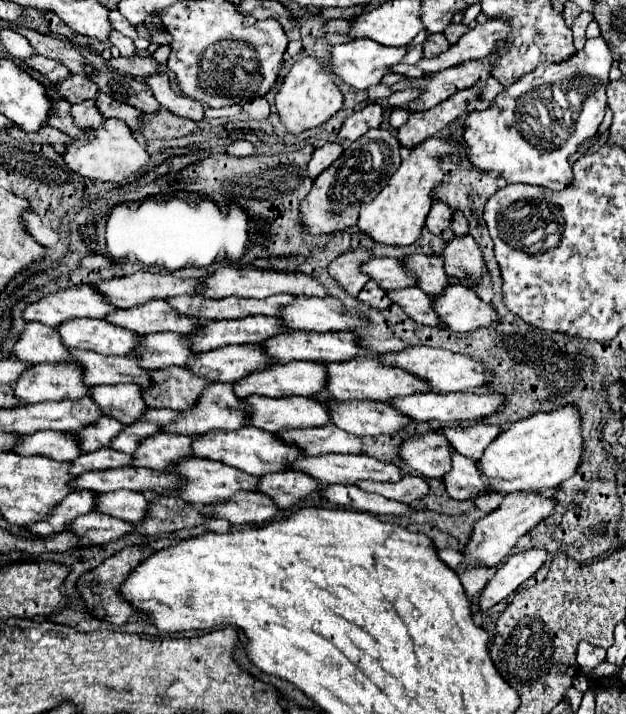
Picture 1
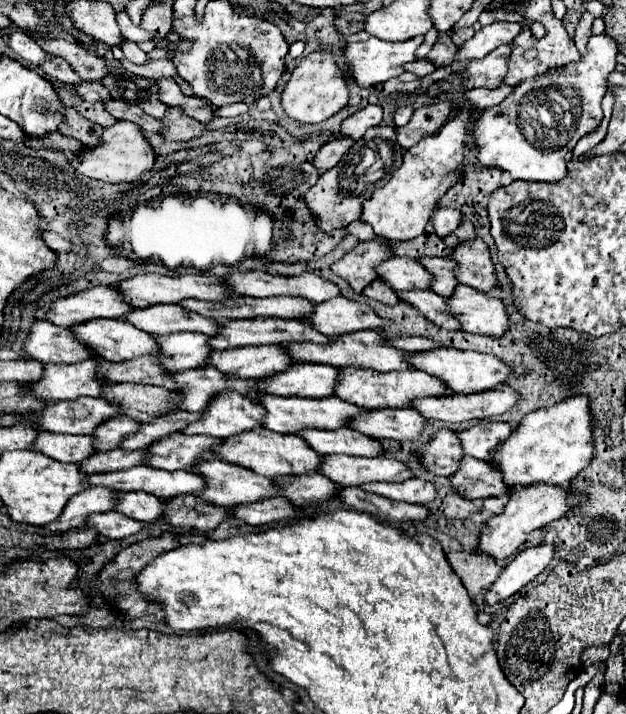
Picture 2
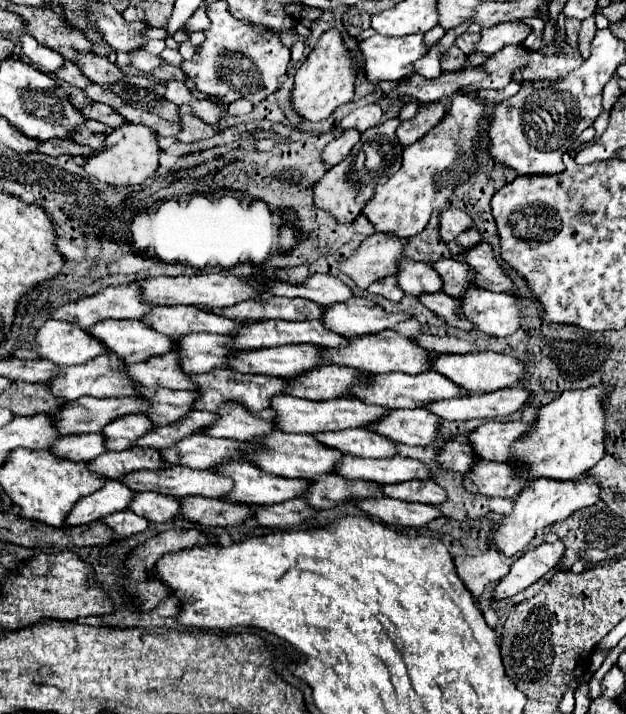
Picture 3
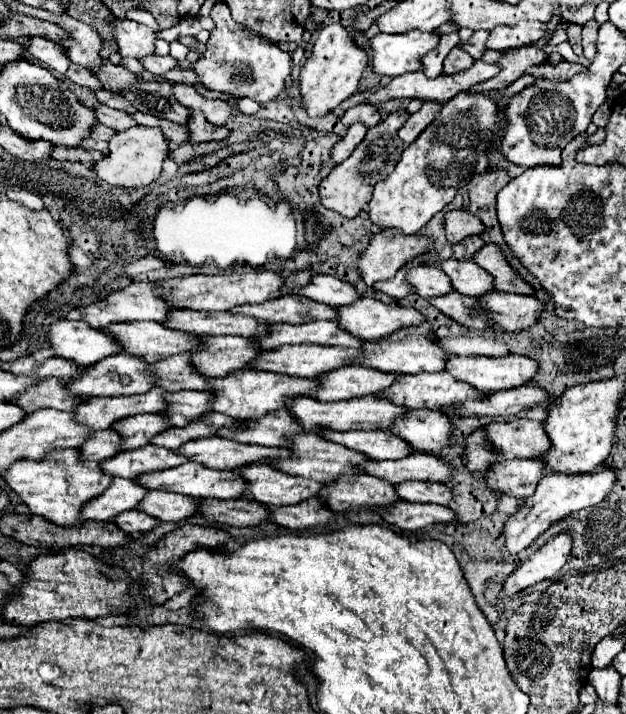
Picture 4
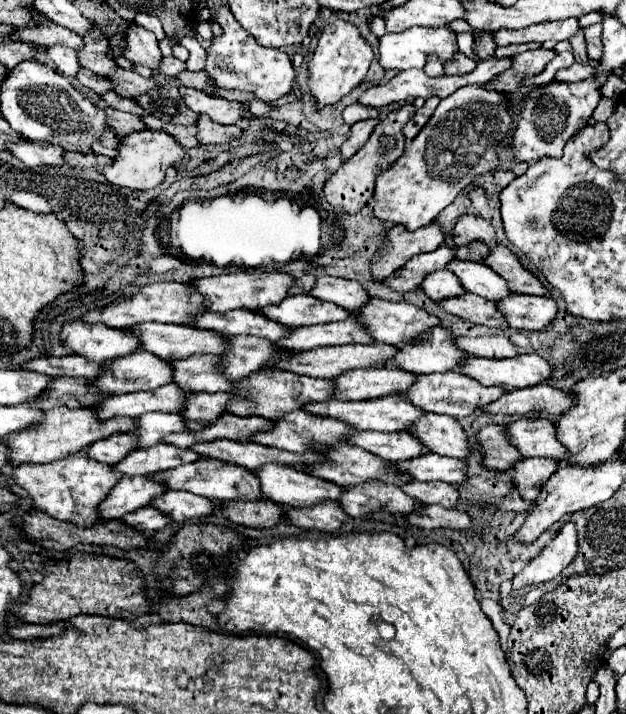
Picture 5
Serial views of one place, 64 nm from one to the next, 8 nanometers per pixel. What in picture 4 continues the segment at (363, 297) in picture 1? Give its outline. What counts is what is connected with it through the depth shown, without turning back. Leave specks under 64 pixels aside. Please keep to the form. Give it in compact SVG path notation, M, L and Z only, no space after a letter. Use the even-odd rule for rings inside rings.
M414 258L414 260L408 262L404 268L400 268L400 272L398 272L394 278L390 278L390 280L382 280L382 282L376 282L374 288L376 288L378 292L388 294L388 296L394 298L394 300L400 300L400 298L408 296L410 292L408 292L408 286L404 284L404 272L406 272L408 268L412 268L412 264L420 264L420 262L422 262L422 258Z

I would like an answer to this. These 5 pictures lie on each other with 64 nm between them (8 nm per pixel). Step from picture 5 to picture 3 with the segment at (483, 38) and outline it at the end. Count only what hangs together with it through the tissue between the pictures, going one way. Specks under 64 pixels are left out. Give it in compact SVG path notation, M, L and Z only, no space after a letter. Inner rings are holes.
M464 32L456 38L456 46L464 52L464 54L472 54L472 44L478 40L478 34L474 32Z

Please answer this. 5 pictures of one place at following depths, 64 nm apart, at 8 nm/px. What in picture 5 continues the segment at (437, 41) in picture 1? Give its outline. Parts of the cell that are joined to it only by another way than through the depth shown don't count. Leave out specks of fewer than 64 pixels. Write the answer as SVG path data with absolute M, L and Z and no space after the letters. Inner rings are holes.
M460 50L456 52L456 56L452 60L448 60L444 64L446 74L466 74L466 72L472 72L474 68L476 68L476 62L472 58L468 58L466 54L462 54Z

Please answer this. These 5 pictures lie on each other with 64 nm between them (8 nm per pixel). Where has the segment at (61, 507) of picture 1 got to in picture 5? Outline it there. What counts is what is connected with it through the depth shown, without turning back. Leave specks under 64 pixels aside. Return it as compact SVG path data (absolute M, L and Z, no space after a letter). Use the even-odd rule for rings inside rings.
M124 476L118 480L118 484L108 492L108 496L100 502L100 518L114 520L122 518L124 514L138 510L142 506L148 506L152 496L158 496L166 488L162 484L156 484L148 476Z

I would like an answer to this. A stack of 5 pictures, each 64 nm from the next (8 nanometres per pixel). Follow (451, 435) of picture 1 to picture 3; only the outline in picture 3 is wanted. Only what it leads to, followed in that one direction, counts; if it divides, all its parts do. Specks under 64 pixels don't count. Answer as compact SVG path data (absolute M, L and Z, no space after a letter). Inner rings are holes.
M484 422L468 434L468 442L476 458L494 460L494 462L508 462L510 460L510 446L522 434L528 432L526 422Z

